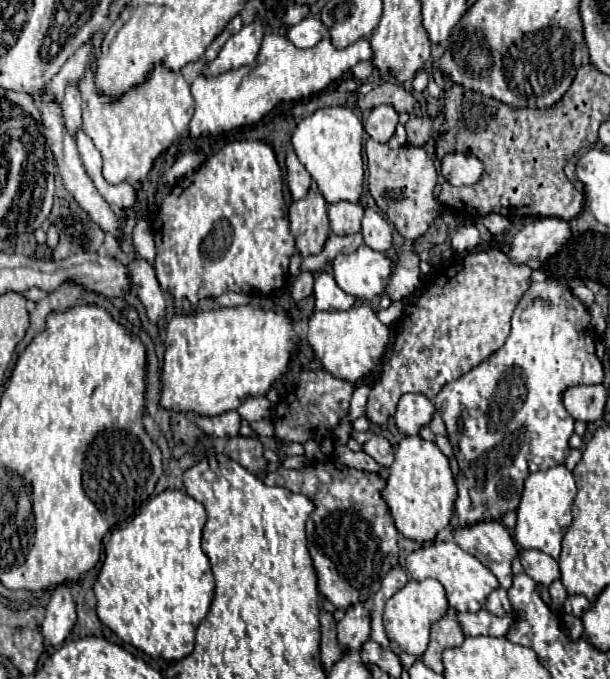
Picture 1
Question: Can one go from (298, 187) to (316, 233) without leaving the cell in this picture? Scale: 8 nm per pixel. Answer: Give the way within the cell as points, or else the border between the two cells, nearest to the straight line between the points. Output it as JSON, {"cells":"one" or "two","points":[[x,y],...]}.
{"cells":"two","points":[[290,200],[303,199],[307,195],[307,192],[310,190],[311,184],[313,183]]}

